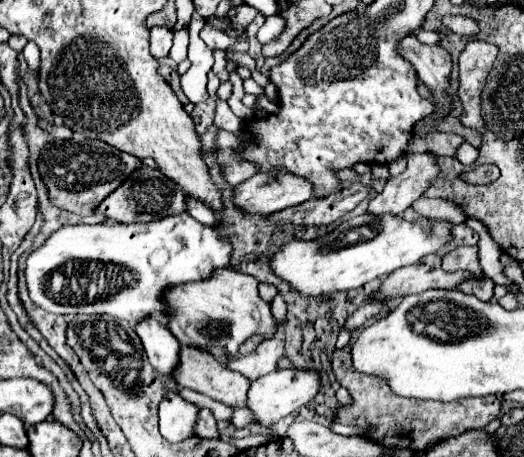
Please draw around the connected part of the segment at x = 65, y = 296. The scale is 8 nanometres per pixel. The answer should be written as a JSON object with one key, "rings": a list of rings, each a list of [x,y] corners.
{"rings":[[[186,212],[148,224],[120,224],[108,220],[92,226],[62,226],[28,256],[24,276],[30,300],[46,312],[62,316],[110,314],[136,324],[136,320],[142,320],[152,312],[164,314],[164,288],[178,282],[202,280],[216,268],[230,268],[230,252],[230,244],[220,240],[216,230],[200,224]]]}

